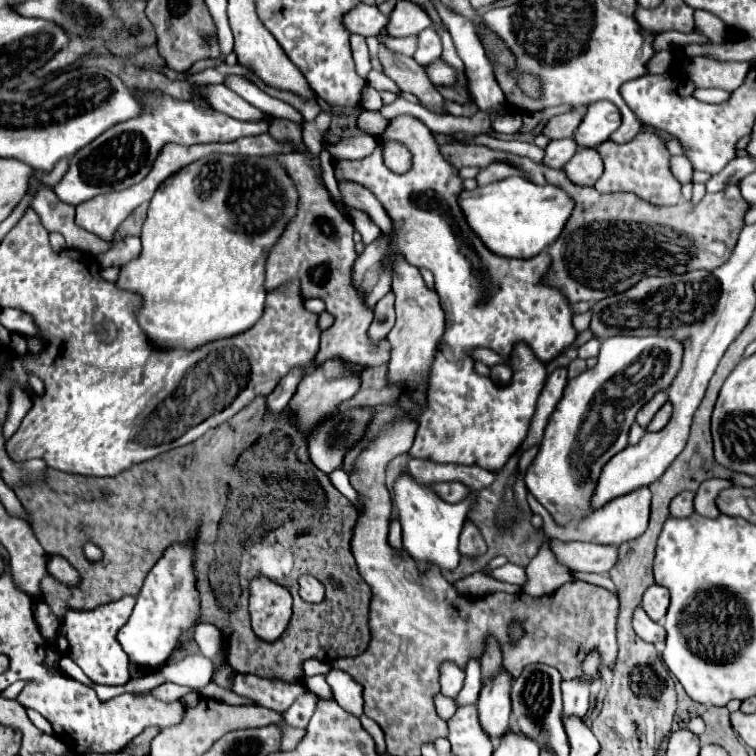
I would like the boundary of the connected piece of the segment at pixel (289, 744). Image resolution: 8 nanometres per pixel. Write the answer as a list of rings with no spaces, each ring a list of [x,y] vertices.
[[[281,724],[283,728],[283,742],[281,742],[281,750],[293,750],[297,746],[297,742],[305,736],[305,730],[299,728],[289,728],[285,724]]]

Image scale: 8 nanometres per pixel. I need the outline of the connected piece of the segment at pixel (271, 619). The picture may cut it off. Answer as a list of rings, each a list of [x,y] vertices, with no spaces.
[[[260,576],[249,588],[249,612],[253,632],[265,642],[275,642],[291,618],[291,594],[285,587]]]

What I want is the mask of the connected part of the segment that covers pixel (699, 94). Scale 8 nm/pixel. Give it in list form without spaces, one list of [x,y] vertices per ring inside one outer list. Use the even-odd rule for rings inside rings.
[[[697,88],[693,92],[693,96],[696,99],[711,104],[720,104],[721,102],[729,99],[730,95],[730,92],[717,88]]]

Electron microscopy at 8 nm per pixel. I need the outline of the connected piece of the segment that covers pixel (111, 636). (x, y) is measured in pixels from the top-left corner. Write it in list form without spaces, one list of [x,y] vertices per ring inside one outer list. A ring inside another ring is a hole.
[[[123,596],[93,610],[75,610],[67,608],[59,636],[57,650],[63,656],[69,656],[95,684],[127,684],[129,682],[129,658],[115,640],[117,630],[129,620],[136,603],[135,596]]]

